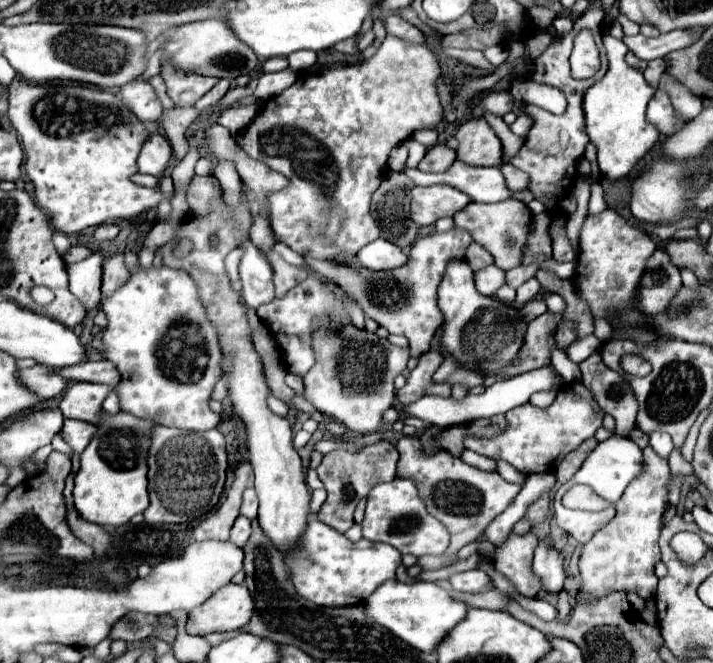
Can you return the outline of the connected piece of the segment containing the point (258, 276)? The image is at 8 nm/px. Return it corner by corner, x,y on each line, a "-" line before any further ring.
246,237
238,243
244,251
240,261
240,281
242,281
242,297
250,307
258,307
276,299
274,295
274,271
264,253

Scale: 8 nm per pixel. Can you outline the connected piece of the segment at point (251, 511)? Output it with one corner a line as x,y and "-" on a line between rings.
246,489
244,491
244,501
242,501
242,507
240,507
240,515
248,517
252,521
252,519
256,519
256,509
258,509
256,491
254,489

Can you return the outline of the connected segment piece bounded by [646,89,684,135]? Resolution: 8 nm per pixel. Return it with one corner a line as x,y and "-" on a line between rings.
658,89
654,93
654,97
648,103
648,113
646,113
648,121
654,123
658,127
658,131
662,135
672,135
672,131
682,129
682,121
674,119
674,107
670,103
670,97
664,89

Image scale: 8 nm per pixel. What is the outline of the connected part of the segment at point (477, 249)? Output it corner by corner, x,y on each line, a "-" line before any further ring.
472,242
466,250
465,259
474,272
490,265
488,262
491,258
489,252
476,242

